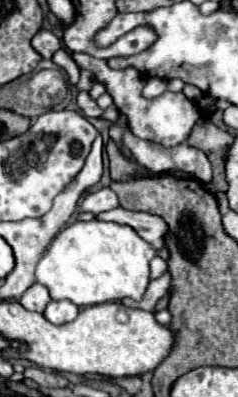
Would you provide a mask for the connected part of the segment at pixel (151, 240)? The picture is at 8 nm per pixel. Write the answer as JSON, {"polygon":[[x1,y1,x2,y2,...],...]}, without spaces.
{"polygon":[[115,207,111,211,99,213,97,219,103,221,115,221,121,225,129,225,133,227,139,237,143,237,153,249,165,249,165,235,167,235,167,223,151,213,141,213,141,211,127,211,123,207]]}

